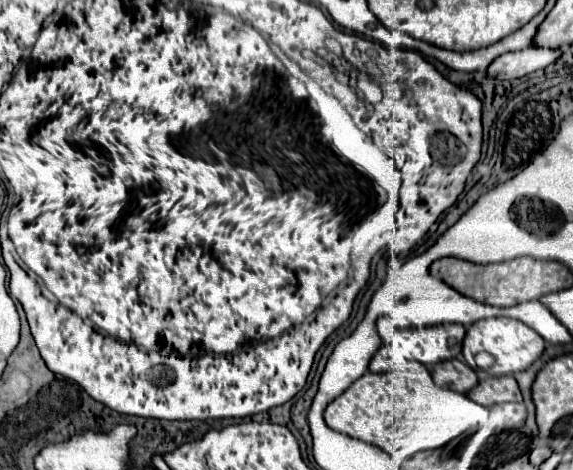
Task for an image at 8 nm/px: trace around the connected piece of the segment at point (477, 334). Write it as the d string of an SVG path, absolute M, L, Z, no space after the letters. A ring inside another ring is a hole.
M485 318L481 322L475 322L467 328L465 340L463 340L463 356L487 352L493 356L493 366L487 370L491 376L503 376L503 374L515 374L521 370L527 370L545 350L545 342L535 330L529 330L523 322L517 322L513 318Z

